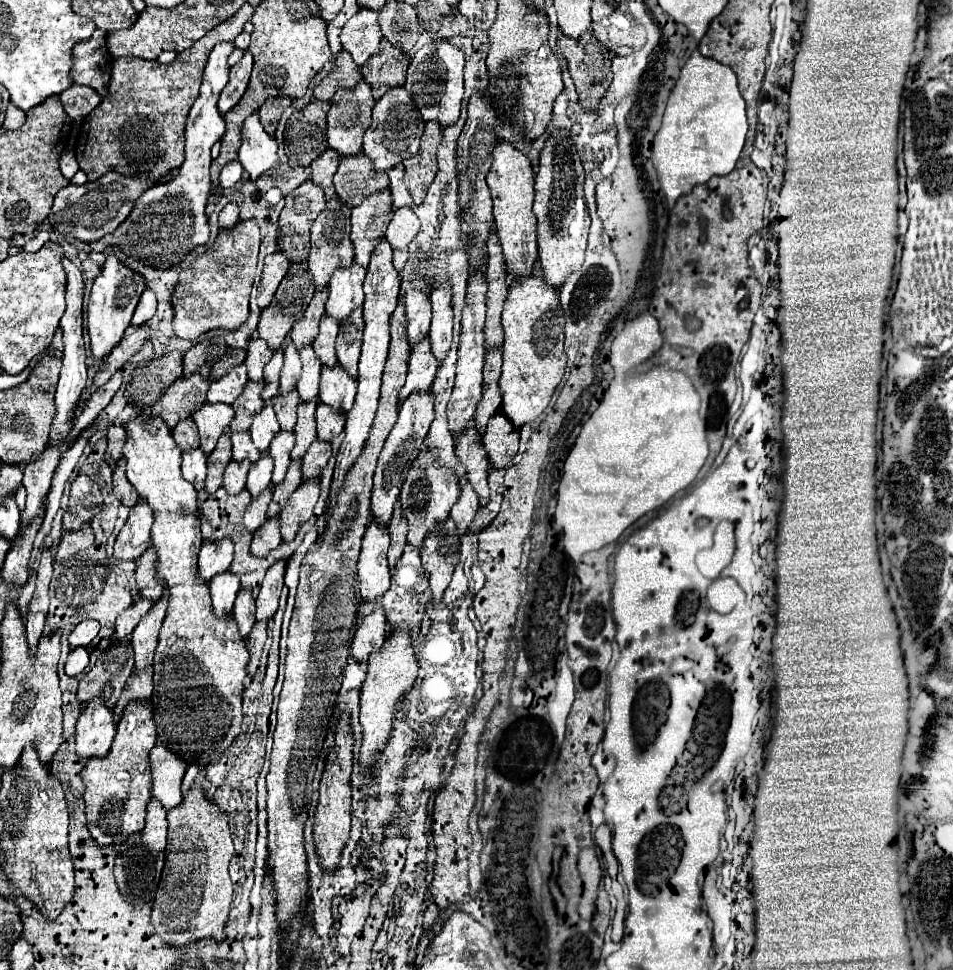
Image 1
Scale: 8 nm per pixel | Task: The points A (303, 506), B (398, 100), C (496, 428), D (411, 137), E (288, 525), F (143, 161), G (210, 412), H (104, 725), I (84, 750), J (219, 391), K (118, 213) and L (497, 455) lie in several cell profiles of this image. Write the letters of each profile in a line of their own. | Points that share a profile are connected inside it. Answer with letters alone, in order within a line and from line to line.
A E
B D
C L
F
G
H I
J
K

